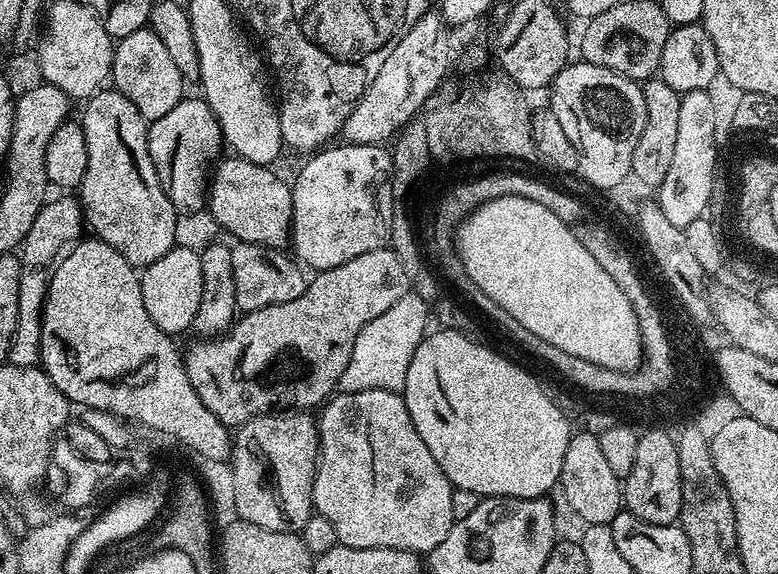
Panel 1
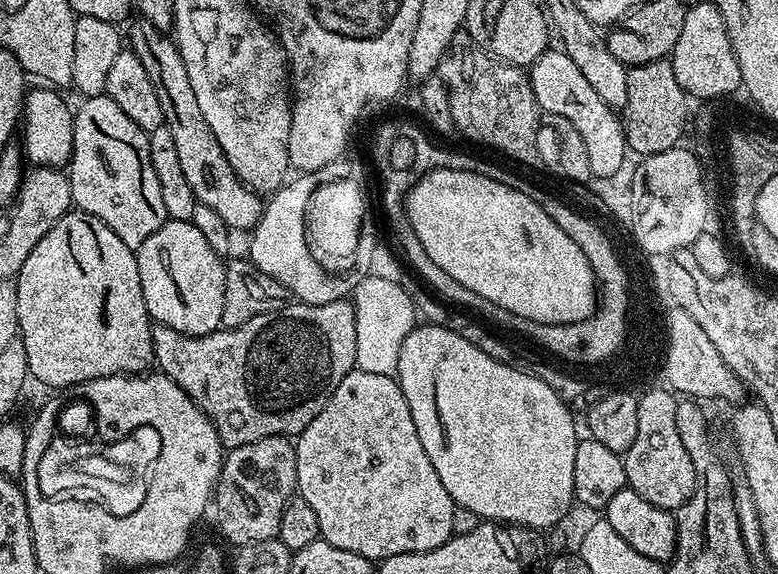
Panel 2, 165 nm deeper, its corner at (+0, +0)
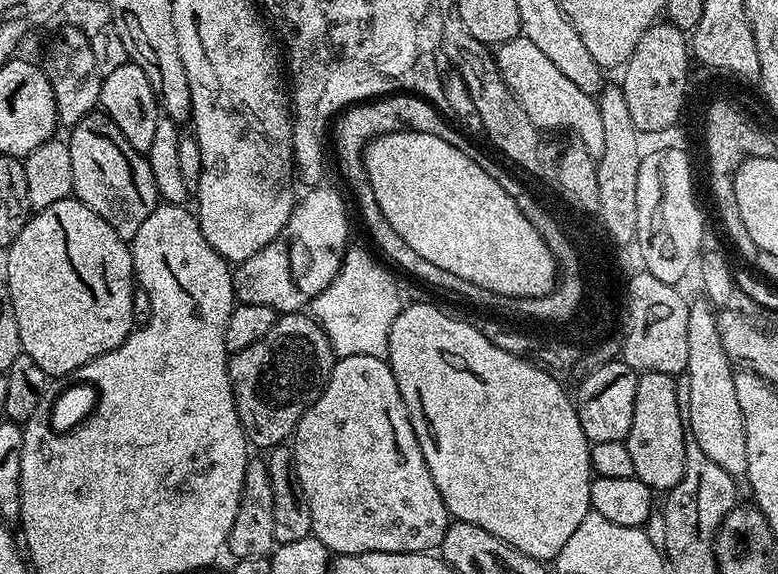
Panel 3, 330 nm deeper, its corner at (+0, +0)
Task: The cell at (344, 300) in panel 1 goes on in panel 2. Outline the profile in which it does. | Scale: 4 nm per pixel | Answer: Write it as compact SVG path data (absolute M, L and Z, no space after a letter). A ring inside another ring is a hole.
M341 298L325 304L289 302L283 308L279 308L277 312L258 314L258 318L250 318L250 322L237 328L221 326L205 336L187 336L165 324L153 323L152 359L155 367L164 375L172 377L172 381L212 419L212 427L220 435L221 445L225 449L231 450L238 446L246 446L250 442L258 442L262 438L271 436L295 438L306 430L306 426L310 426L310 422L314 422L314 418L322 410L322 406L326 406L330 394L334 394L338 382L342 382L342 378L346 378L346 374L350 374L356 368L356 307L348 298Z

